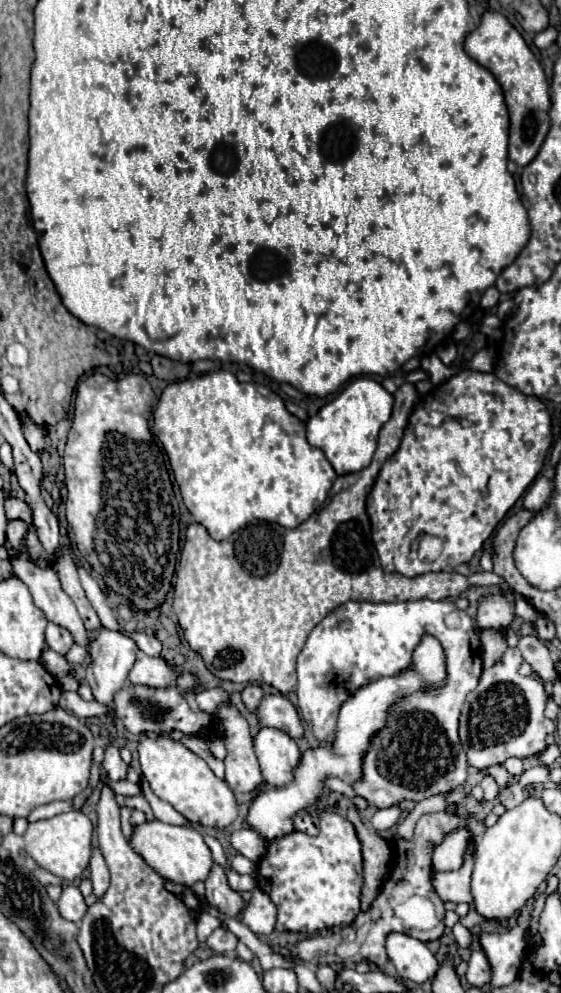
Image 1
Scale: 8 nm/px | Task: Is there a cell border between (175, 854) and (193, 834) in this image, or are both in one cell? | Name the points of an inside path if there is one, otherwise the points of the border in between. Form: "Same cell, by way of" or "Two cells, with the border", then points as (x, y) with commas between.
Same cell, by way of (182, 837)

